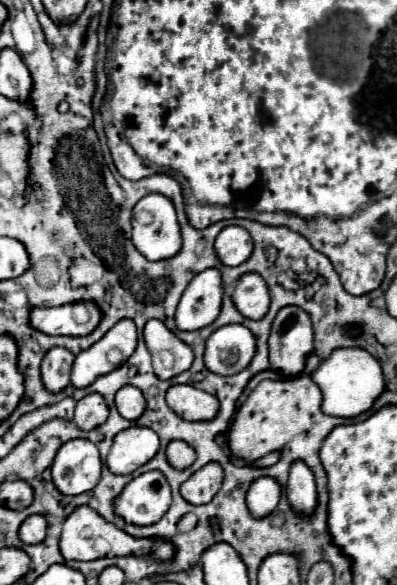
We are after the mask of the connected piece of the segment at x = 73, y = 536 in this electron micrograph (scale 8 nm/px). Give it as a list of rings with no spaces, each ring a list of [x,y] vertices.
[[[78,507],[66,521],[60,535],[60,551],[64,559],[78,559],[78,561],[92,561],[98,557],[124,557],[124,555],[136,555],[136,557],[150,557],[156,561],[172,561],[176,555],[176,547],[172,541],[162,537],[132,537],[126,531],[118,529],[112,523],[106,523],[98,513],[94,513],[90,507]]]

